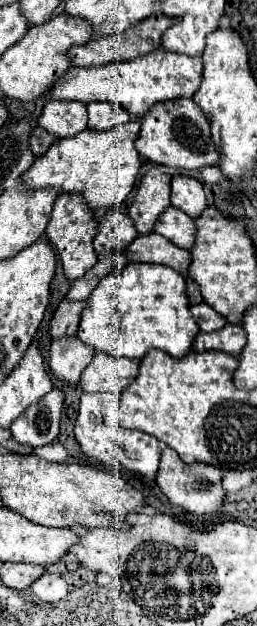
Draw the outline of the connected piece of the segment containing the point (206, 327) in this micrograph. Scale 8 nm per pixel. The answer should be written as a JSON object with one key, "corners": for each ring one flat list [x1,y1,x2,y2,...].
{"corners":[[206,303,194,305,190,311,194,313,194,319,198,321,200,329,206,331,206,333,218,331,218,329,222,329,226,325,226,319,218,311,214,311,210,305,206,305]]}

